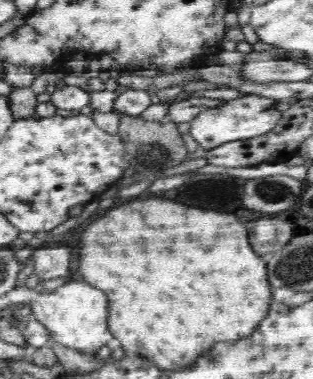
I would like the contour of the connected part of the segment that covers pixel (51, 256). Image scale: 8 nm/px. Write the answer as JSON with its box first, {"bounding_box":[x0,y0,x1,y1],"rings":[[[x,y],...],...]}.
{"bounding_box":[31,245,73,281],"rings":[[[65,245],[39,247],[31,256],[35,263],[33,274],[41,281],[59,280],[59,277],[69,274],[71,258],[73,258],[73,252]]]}

